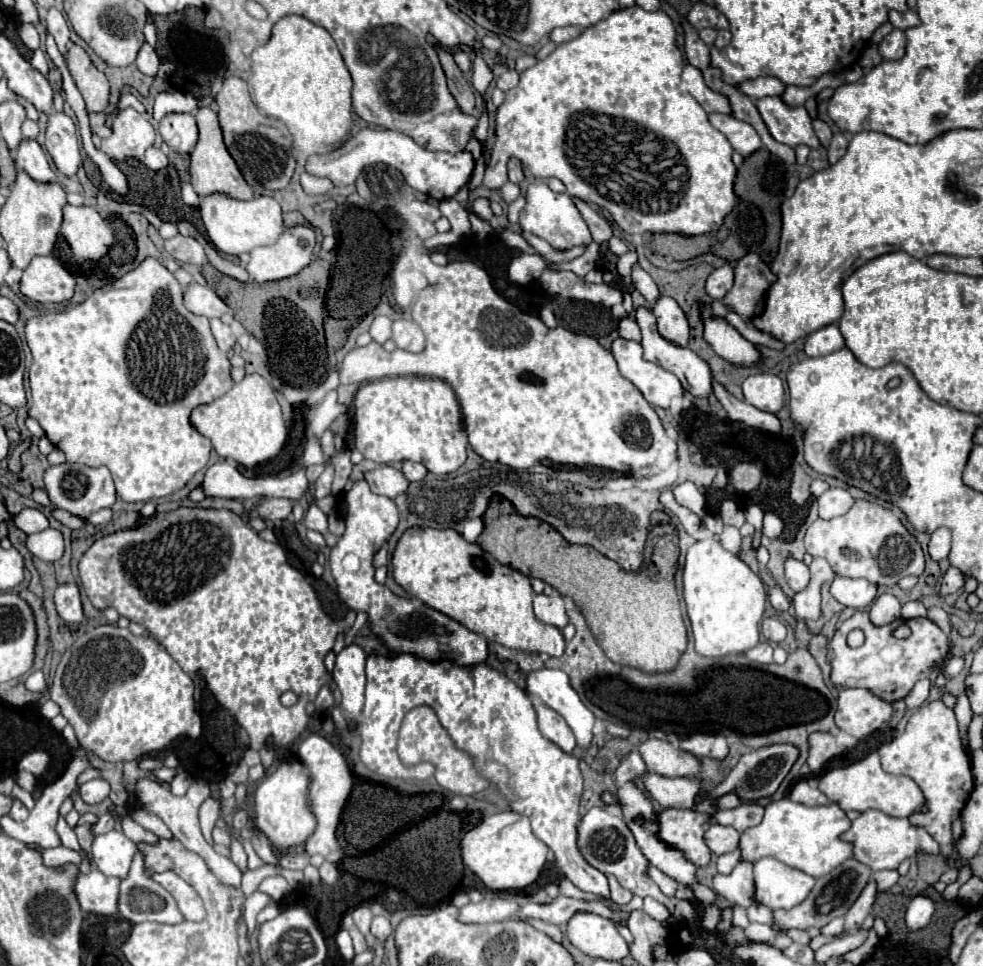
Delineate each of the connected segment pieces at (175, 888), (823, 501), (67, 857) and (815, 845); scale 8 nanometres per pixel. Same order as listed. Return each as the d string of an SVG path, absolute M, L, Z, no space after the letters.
M165 871L165 873L159 873L159 875L153 875L153 879L157 883L161 883L175 897L175 901L177 901L177 905L179 905L179 909L181 909L181 913L187 921L201 921L205 917L201 897L179 875L175 875L173 871Z
M827 489L821 497L817 497L819 503L819 517L821 519L833 519L851 509L855 499L849 495L847 489Z
M27 845L31 847L33 851L39 851L41 857L43 857L43 863L47 863L47 867L51 869L61 869L65 867L67 863L73 863L73 865L81 865L83 859L87 859L91 863L91 853L85 851L85 849L69 849L69 847L53 847L53 849L43 849L43 847L35 847L35 845Z
M785 797L765 807L765 817L759 825L741 833L741 861L757 863L763 857L775 857L781 863L819 879L851 857L853 847L845 841L839 841L839 835L847 831L849 825L851 821L847 815L833 803L823 807L807 807Z

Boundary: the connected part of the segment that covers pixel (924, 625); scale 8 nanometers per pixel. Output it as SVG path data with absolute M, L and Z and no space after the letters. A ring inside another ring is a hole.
M857 611L851 619L845 619L841 627L835 631L835 635L827 643L827 651L831 655L831 675L829 681L837 689L843 687L863 687L871 691L873 695L879 695L879 699L895 703L899 699L905 699L907 693L913 689L913 685L923 677L929 675L935 667L935 663L941 661L943 653L947 651L947 635L927 617L911 619L911 637L909 639L895 639L891 633L897 625L901 625L903 619L895 619L889 625L877 627L871 623L867 611ZM851 629L865 631L865 645L859 649L851 649L847 645L847 633Z

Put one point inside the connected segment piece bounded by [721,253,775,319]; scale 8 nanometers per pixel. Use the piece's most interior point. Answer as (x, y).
(752, 277)

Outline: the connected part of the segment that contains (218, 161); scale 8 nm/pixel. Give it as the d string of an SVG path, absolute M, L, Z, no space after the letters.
M199 107L197 115L197 127L199 127L199 141L191 153L191 185L197 191L199 197L211 195L211 193L227 193L235 199L253 199L253 189L243 179L237 163L231 159L225 143L223 143L223 131L219 127L219 117L211 107Z

